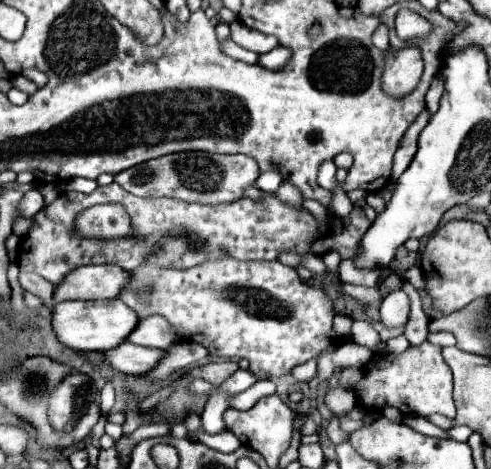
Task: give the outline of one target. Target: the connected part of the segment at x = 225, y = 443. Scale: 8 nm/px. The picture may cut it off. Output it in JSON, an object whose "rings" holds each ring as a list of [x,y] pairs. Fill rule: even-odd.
{"rings":[[[222,430],[220,434],[214,434],[214,436],[206,434],[206,432],[198,432],[194,440],[202,442],[214,450],[220,450],[220,452],[234,452],[241,445],[240,440],[230,430]]]}

